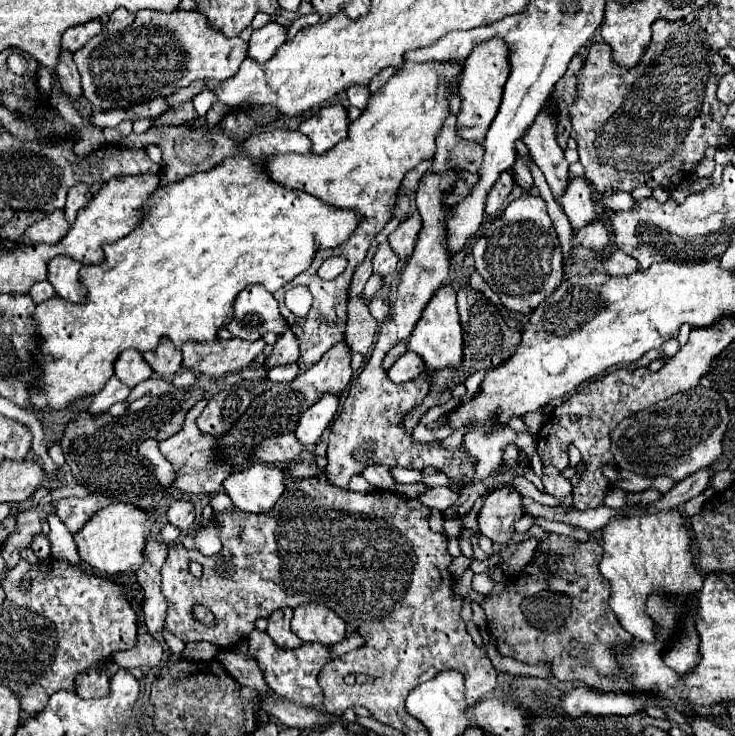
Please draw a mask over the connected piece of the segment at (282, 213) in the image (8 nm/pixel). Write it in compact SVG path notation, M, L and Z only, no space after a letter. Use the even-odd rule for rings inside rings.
M273 129L273 131L265 131L265 133L259 133L259 135L253 135L249 137L243 145L241 145L241 153L243 155L237 155L237 157L231 157L231 159L225 159L221 165L213 167L211 171L205 171L205 173L195 173L191 177L185 177L183 181L177 181L177 183L169 183L161 189L157 189L157 193L151 197L151 203L149 203L149 209L147 209L147 215L143 215L143 223L127 237L115 241L115 243L107 243L103 245L103 251L105 251L105 261L101 265L83 265L81 271L79 271L79 279L81 283L87 287L87 297L85 297L85 303L69 303L65 299L61 299L59 295L55 295L53 299L47 299L43 303L39 303L33 311L33 319L37 323L37 331L39 331L39 345L35 347L35 361L43 367L43 373L35 379L35 383L29 387L29 409L31 411L37 411L37 413L45 413L49 409L53 411L61 411L61 409L67 409L71 403L75 403L77 399L83 399L83 397L89 397L89 395L97 395L107 379L113 377L113 363L115 359L119 357L119 353L123 353L125 349L135 349L139 353L145 353L145 351L153 351L161 339L167 335L171 339L171 343L181 349L187 341L191 343L209 343L209 341L215 341L217 339L217 331L221 327L225 327L229 321L231 321L231 311L233 311L233 301L235 297L247 287L247 285L253 285L253 283L263 283L263 287L269 291L269 293L275 293L279 287L283 287L285 283L289 283L291 279L295 279L299 273L303 273L307 267L311 267L311 259L317 251L317 247L337 247L339 243L343 243L351 231L359 225L359 217L347 209L335 209L323 201L319 201L317 197L311 197L307 195L305 191L297 191L297 189L287 189L283 185L277 185L273 183L267 173L265 173L265 165L267 159L273 155L273 153L311 153L311 141L301 133L301 131L289 131L289 129Z

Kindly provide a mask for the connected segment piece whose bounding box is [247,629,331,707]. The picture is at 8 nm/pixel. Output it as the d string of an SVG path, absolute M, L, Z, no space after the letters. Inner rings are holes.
M253 629L249 633L247 645L249 645L247 653L257 659L259 667L263 671L265 683L275 695L285 697L285 699L305 705L305 707L321 707L323 705L323 691L317 683L317 675L323 669L323 665L331 661L331 651L327 645L303 643L297 649L281 649L279 645L275 645L275 641L265 631L259 631L259 629Z

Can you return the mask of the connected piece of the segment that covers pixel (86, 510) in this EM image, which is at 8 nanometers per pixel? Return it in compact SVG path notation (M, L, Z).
M87 495L83 499L79 499L79 497L61 499L55 503L55 507L57 507L57 517L65 525L71 525L71 531L77 531L79 527L83 527L83 523L87 523L87 519L91 519L91 515L99 507L107 507L111 503L113 501L109 501L103 495Z

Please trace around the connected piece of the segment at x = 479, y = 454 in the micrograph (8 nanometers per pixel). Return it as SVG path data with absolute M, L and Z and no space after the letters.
M479 425L479 427L471 429L463 439L463 445L465 445L467 453L477 457L473 481L483 479L493 469L497 469L503 461L505 447L511 445L511 443L517 445L517 449L525 451L529 455L533 471L537 475L543 475L543 459L539 457L537 447L535 447L535 439L529 433L515 431L509 425L499 425L495 429L485 429L485 427Z

